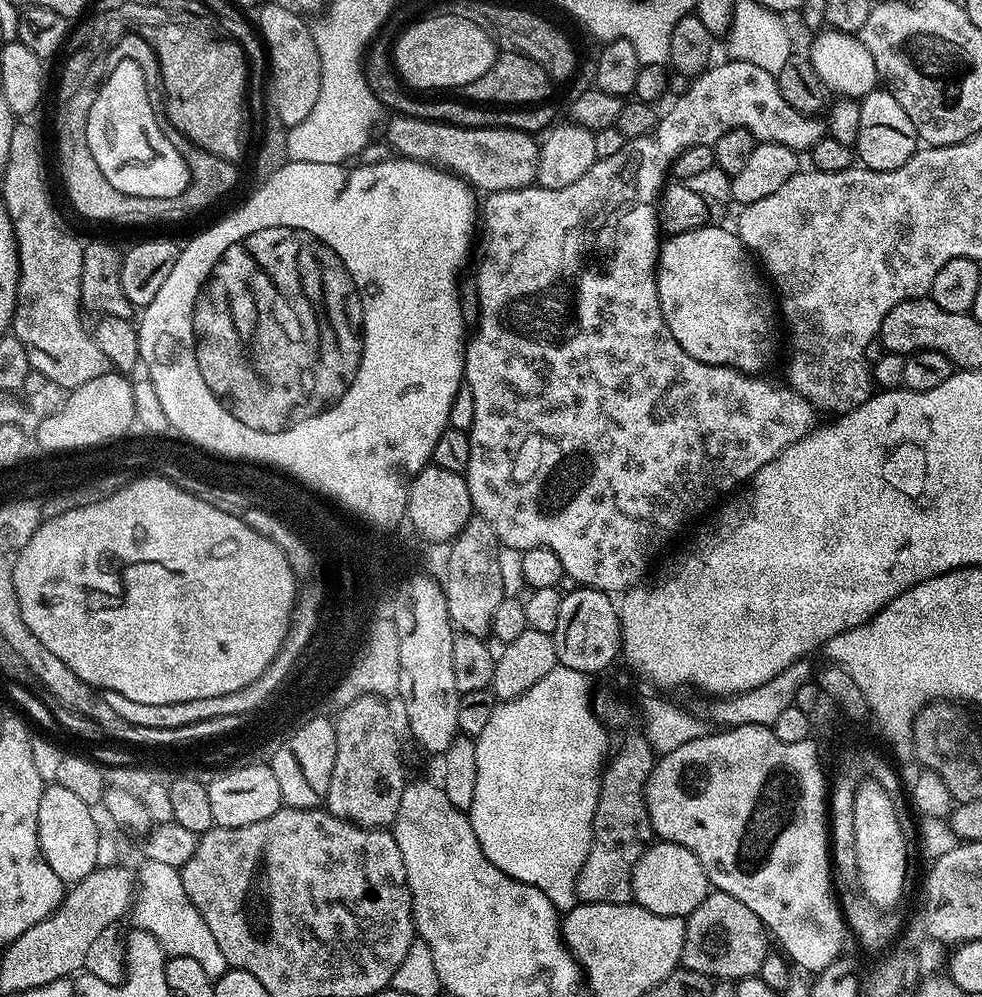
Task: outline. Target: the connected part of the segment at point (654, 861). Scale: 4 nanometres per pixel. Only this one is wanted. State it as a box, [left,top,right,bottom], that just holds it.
[632,839,710,918]

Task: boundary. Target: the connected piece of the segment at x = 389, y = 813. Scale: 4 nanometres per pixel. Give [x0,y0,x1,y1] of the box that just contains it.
[326,695,406,829]

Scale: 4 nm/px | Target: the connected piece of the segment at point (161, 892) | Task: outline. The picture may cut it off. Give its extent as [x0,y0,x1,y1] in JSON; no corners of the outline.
[130,859,229,980]

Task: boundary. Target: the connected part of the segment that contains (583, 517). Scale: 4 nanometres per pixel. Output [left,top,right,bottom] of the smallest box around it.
[464,58,826,594]

